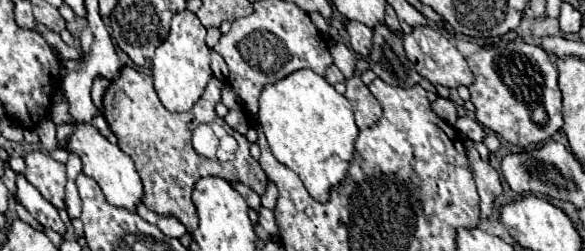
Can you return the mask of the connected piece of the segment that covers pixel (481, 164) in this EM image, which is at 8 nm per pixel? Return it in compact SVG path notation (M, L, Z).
M464 139L464 147L468 153L468 161L470 167L474 171L474 179L476 179L476 187L480 193L480 211L482 211L482 219L490 217L492 207L494 207L494 199L498 195L502 195L502 177L500 173L486 161L480 159L474 143L470 139Z

